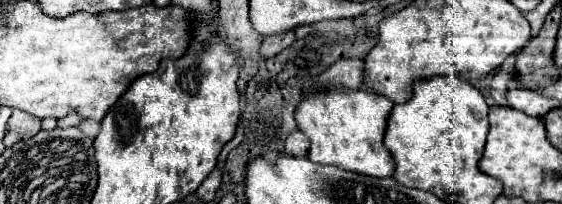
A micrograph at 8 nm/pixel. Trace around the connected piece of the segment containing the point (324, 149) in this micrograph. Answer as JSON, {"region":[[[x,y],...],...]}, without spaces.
{"region":[[[330,89],[328,93],[308,91],[296,109],[298,129],[310,139],[308,159],[318,165],[334,165],[370,177],[392,177],[396,163],[384,147],[384,131],[392,107],[394,105],[390,105],[386,97],[366,89]]]}

